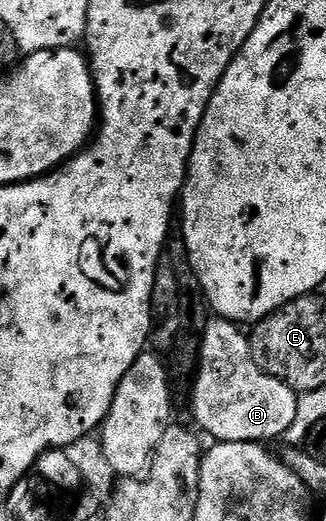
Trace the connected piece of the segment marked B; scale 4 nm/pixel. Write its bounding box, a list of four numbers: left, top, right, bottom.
[193,318,298,442]

